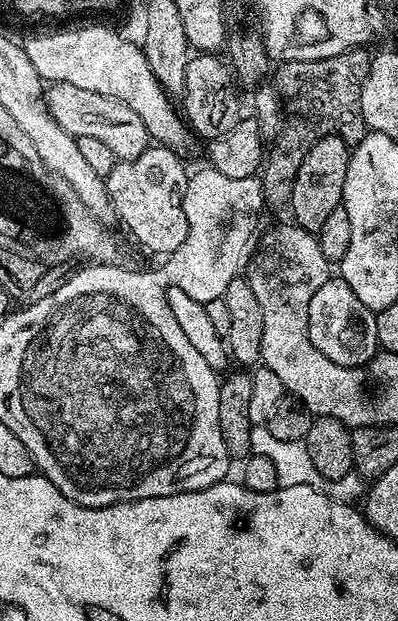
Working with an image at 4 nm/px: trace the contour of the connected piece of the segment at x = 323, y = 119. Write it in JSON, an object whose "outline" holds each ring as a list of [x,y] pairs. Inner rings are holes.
{"outline":[[[356,47],[318,61],[290,61],[281,63],[276,74],[274,88],[281,101],[282,119],[274,136],[277,142],[300,142],[300,146],[284,146],[284,150],[268,150],[262,166],[264,205],[289,205],[292,197],[292,179],[298,172],[300,160],[304,159],[318,138],[338,135],[349,146],[356,145],[368,133],[361,114],[361,86],[369,74],[371,53]],[[280,171],[288,174],[280,174]]]}

